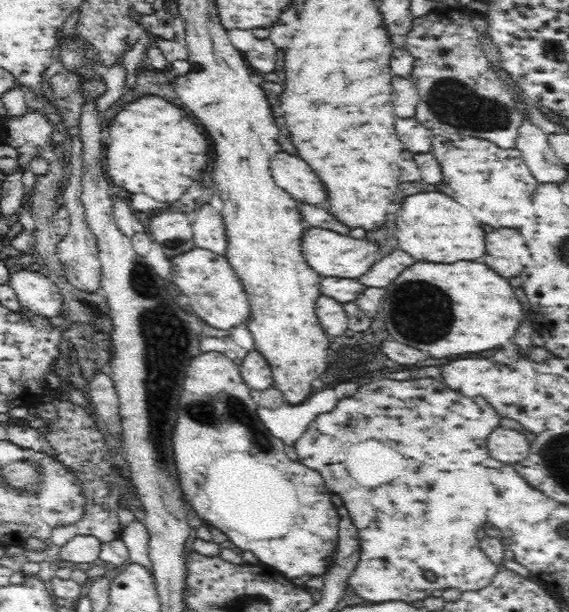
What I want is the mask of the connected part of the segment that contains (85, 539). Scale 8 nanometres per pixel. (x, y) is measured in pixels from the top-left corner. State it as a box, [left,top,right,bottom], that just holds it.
[57,534,101,566]

